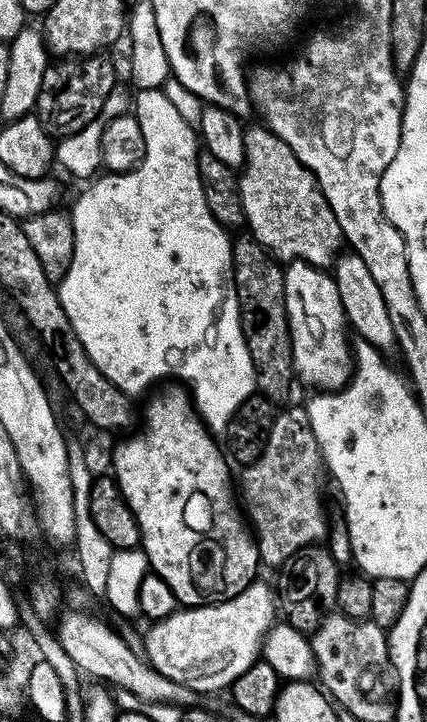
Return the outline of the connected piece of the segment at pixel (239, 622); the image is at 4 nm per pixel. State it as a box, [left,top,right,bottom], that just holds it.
[144,583,278,694]

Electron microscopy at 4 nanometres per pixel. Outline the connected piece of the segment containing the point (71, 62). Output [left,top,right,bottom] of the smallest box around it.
[34,54,117,138]

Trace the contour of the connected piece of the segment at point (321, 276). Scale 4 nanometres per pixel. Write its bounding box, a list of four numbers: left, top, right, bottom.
[284,261,354,390]

